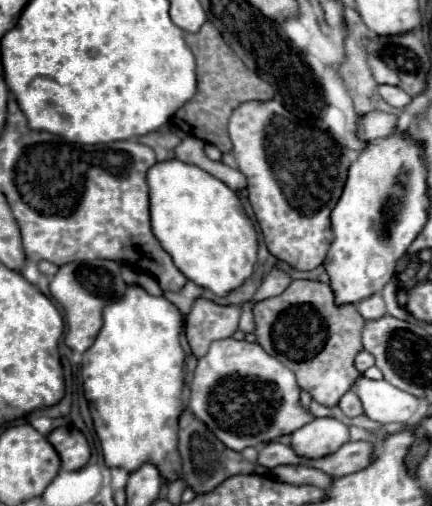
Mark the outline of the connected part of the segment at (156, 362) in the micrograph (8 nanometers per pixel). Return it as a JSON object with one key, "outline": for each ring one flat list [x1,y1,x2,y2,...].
{"outline":[[129,286,127,294,103,310,103,328,93,346,83,354,83,386,91,404,91,416,101,440,105,464,135,472,143,464,153,464,165,482,179,480,183,474,181,456,177,452,177,430,181,414,183,366,185,352,179,344,181,314,165,296,151,296,141,286]]}

